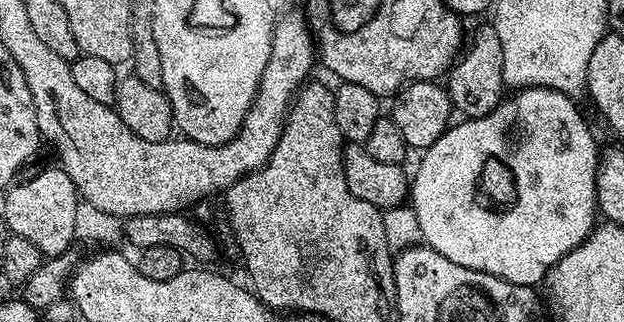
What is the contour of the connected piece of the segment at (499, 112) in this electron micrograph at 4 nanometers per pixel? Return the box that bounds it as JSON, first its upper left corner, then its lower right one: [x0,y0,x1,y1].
[409,86,601,287]

